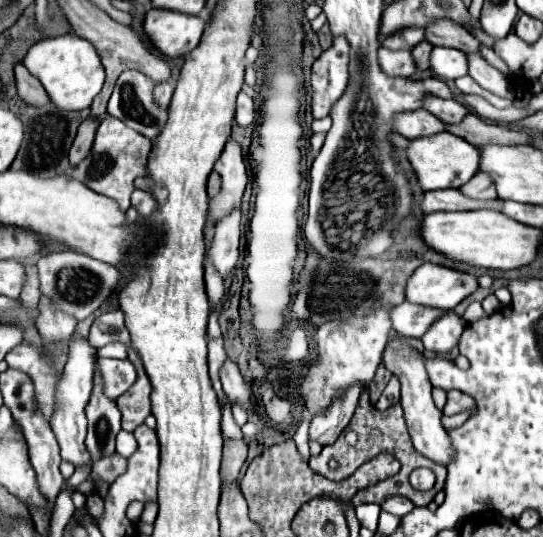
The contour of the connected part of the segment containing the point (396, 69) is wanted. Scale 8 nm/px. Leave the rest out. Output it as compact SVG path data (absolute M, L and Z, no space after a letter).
M379 48L379 66L389 76L413 76L417 72L415 60L409 50L389 50Z

